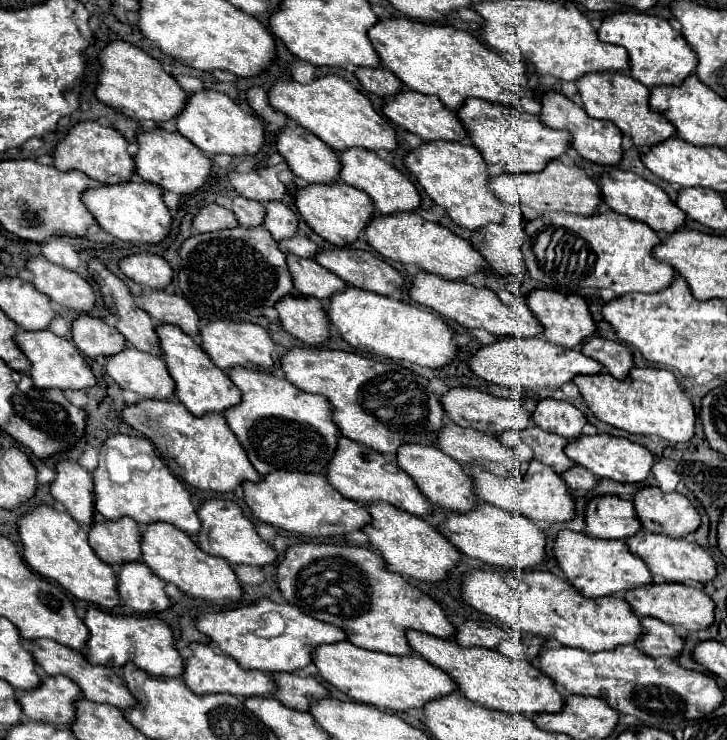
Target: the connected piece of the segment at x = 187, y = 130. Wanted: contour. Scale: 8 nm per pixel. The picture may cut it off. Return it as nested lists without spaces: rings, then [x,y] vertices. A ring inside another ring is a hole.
[[[215,90],[191,94],[185,110],[177,116],[177,130],[207,154],[257,154],[265,142],[261,120],[257,116],[245,114],[229,96]]]

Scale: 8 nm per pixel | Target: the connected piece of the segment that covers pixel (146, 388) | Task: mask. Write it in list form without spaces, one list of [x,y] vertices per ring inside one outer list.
[[[131,346],[117,356],[107,358],[107,374],[123,388],[139,396],[139,400],[171,400],[175,396],[175,380],[167,372],[167,364]]]

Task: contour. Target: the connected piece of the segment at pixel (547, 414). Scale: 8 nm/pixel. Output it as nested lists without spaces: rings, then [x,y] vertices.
[[[547,398],[537,404],[533,422],[545,432],[553,432],[569,440],[575,440],[583,434],[583,426],[587,424],[587,418],[573,404],[565,400]]]

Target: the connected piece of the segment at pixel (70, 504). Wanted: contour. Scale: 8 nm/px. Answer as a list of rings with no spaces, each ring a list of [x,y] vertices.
[[[63,460],[57,464],[57,478],[51,484],[51,494],[81,526],[89,528],[93,524],[93,480],[77,462]]]

